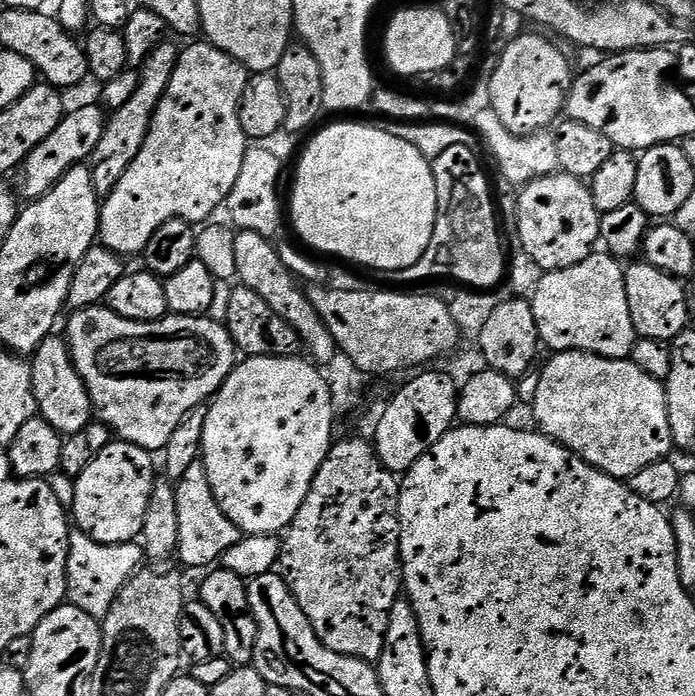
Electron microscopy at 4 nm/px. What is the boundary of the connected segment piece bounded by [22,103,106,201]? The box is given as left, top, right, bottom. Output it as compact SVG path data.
M99 103L96 104L84 104L73 112L71 109L58 126L58 130L54 130L54 134L50 134L46 142L39 144L28 155L22 165L22 173L24 172L24 192L29 201L46 195L72 167L91 161L98 142L102 142L106 123L105 109Z

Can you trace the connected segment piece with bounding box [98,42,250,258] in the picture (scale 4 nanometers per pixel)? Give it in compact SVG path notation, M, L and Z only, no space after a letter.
M210 43L192 44L181 51L174 78L170 78L170 86L152 115L150 130L146 142L142 142L142 150L138 150L138 158L130 162L114 190L103 197L99 243L119 256L139 257L162 222L186 220L193 226L200 226L208 220L207 216L215 214L219 204L221 207L227 201L230 190L234 190L234 182L238 182L238 173L242 171L242 158L250 147L240 121L240 99L248 85L249 75L244 65Z

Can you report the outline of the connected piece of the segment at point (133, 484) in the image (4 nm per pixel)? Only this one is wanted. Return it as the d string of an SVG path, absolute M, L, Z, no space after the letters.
M113 442L106 446L106 450L102 450L102 454L98 454L98 458L94 458L94 462L90 462L90 466L86 466L86 470L82 470L80 476L75 477L74 487L70 493L70 516L74 521L75 527L81 532L85 532L90 538L94 538L103 544L131 544L141 535L143 530L143 522L146 518L146 506L150 506L150 498L152 497L152 488L156 485L158 473L156 468L152 465L154 460L153 453L148 452L144 448L139 448L133 444L126 444L123 442Z

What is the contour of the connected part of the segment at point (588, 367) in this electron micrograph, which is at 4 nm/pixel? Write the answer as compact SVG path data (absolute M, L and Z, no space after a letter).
M557 352L551 358L553 360L540 372L536 397L532 400L532 412L543 435L579 454L599 472L625 482L638 474L638 470L650 466L650 462L663 460L671 453L668 451L673 451L666 394L661 381L650 378L650 374L643 372L631 359L608 360L593 352Z

